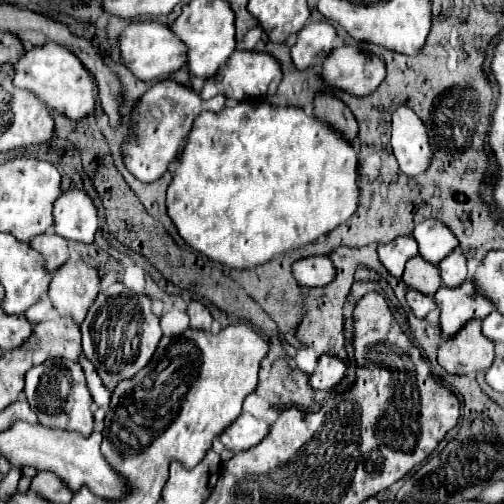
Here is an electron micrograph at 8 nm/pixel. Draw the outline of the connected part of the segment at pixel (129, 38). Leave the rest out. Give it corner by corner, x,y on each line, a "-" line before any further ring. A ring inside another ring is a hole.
132,22
128,24
122,34
118,36
118,48
120,48
120,58
126,64
126,68
144,82
156,80
160,76
170,76
178,68
184,66
182,58
182,42
170,34
168,26
162,26
158,22

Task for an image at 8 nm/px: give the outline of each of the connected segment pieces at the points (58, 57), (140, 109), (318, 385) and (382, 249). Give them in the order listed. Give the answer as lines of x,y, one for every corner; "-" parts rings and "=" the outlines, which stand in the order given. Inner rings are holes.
44,44
44,46
28,48
12,64
12,68
14,68
14,78
12,78
14,86
30,90
42,102
46,102
46,106
50,106
52,110
56,110
72,120
84,118
94,110
96,86
94,86
90,74
86,72
86,68
82,66
82,62
78,62
78,58
64,46
=
172,80
154,84
148,92
142,94
130,116
132,134
122,144
122,160
126,170
140,182
158,180
182,150
182,142
188,138
194,118
206,108
206,102
188,86
180,86
=
324,354
318,360
316,370
310,374
308,384
314,390
330,390
330,388
334,388
342,380
344,372
346,372
346,364
342,360
334,358
330,354
=
400,236
392,240
390,244
378,246
378,258
382,266
396,278
402,276
406,262
414,258
416,254
418,254
418,244
410,236

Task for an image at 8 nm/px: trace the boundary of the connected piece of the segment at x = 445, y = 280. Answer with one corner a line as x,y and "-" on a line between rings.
454,250
452,254
448,254
440,264
438,264
438,270
440,270
440,278
442,278
442,284
448,286
448,288
456,288
460,286
466,278
468,278
468,270
466,270
466,258
460,250

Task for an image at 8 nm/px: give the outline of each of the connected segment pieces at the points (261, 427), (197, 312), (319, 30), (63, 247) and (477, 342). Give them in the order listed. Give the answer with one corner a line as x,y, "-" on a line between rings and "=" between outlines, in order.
242,412
220,436
218,440
224,444
224,448
228,446
228,450
232,452
242,452
248,450
252,446
256,446
266,432
270,430
270,424
264,420
256,420
252,414
=
192,300
188,304
188,316
190,316
190,328
198,328
198,330
210,330
210,324
212,324
212,316
208,312
208,308
198,302
198,300
=
308,22
296,36
296,44
290,48
296,70
318,68
336,40
336,30
330,22
=
44,232
32,238
30,248
38,250
38,254
44,258
44,266
48,272
56,272
68,260
68,242
64,238
58,238
56,234
=
470,322
458,338
440,342
438,362
448,374
476,374
488,370
494,362
494,342
482,336
478,322

